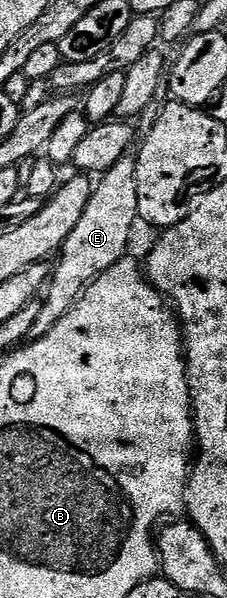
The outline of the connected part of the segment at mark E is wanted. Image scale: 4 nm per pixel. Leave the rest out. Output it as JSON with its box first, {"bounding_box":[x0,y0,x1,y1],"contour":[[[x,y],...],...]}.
{"bounding_box":[31,156,138,339],"contour":[[[129,156],[118,160],[114,168],[99,175],[92,187],[90,204],[86,212],[78,219],[74,232],[64,241],[58,251],[60,263],[54,266],[42,294],[38,320],[34,320],[31,332],[33,339],[46,336],[62,316],[66,316],[76,307],[76,301],[85,290],[102,276],[114,264],[118,264],[129,253],[128,241],[132,238],[132,229],[138,226],[138,180],[136,179],[136,160]]]}

